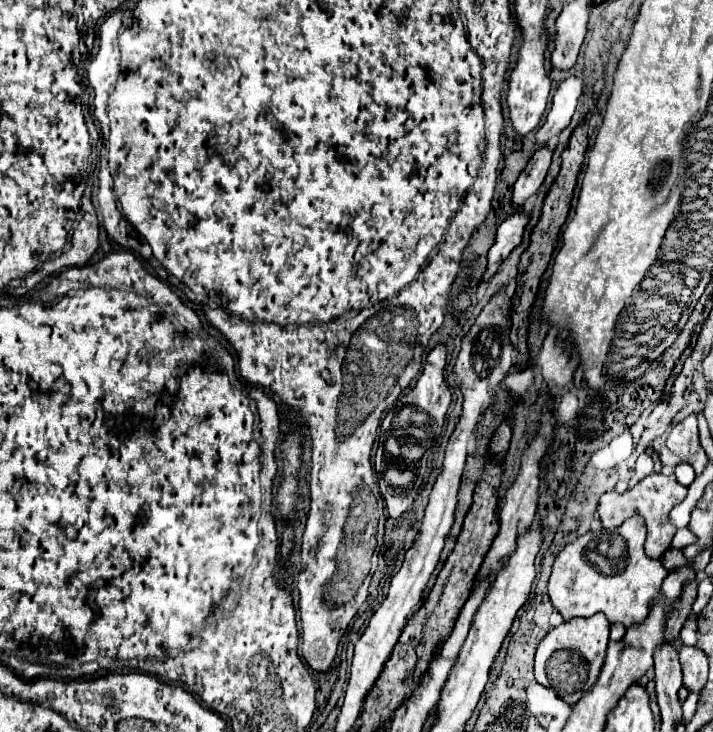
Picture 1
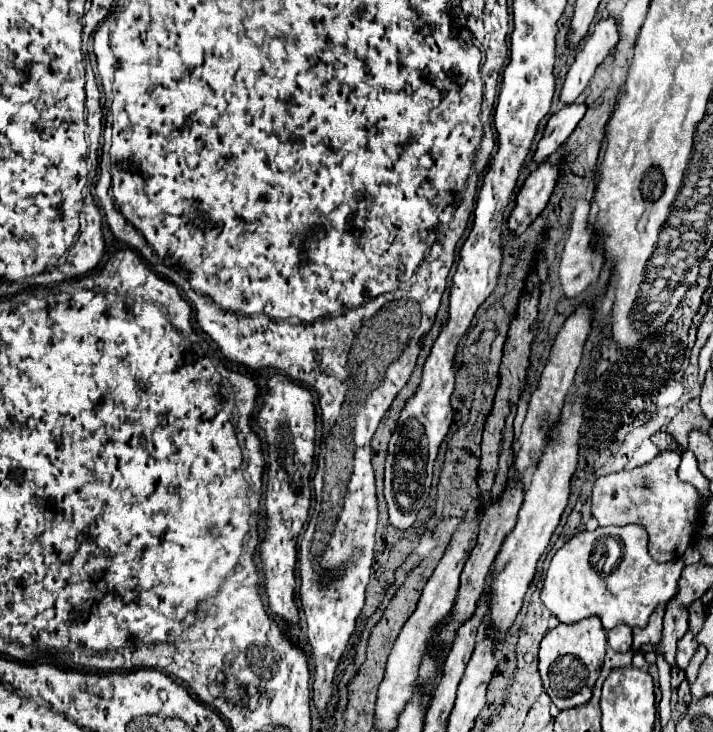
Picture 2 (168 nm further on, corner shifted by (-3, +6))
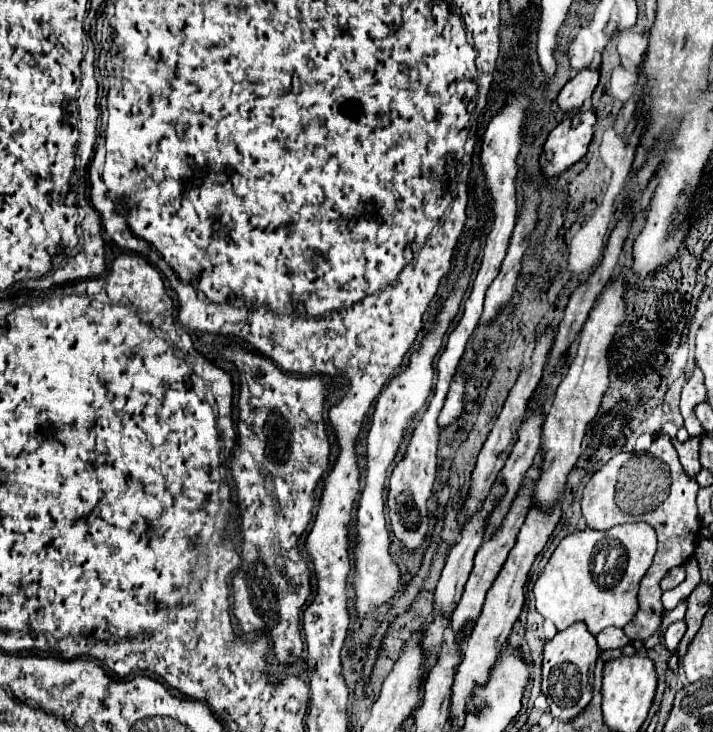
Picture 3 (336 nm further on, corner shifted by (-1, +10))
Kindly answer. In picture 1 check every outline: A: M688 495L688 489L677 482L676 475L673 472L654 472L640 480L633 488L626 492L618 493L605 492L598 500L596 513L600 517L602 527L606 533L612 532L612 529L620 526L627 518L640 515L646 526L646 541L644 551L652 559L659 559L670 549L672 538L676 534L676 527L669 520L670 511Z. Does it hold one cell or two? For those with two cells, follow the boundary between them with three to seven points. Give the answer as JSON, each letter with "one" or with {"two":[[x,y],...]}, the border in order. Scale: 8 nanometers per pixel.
{"A":"one"}

